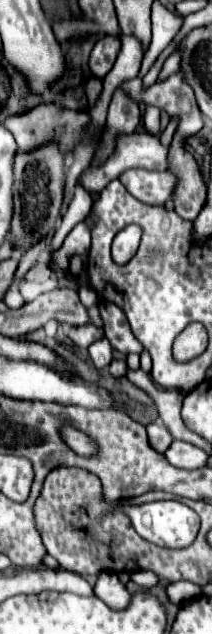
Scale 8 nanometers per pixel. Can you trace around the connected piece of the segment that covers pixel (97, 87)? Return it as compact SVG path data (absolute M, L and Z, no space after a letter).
M95 77L87 79L87 83L85 83L85 95L87 95L87 99L89 99L89 105L95 103L95 99L97 99L99 93L101 93L101 81L95 79Z

